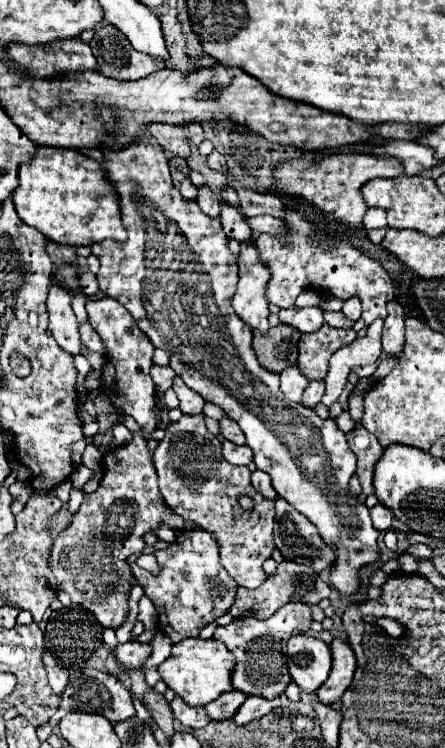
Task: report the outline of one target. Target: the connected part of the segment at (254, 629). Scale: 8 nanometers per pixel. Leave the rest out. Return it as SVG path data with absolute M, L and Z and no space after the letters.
M288 602L268 620L236 618L228 626L218 626L214 632L214 640L224 642L236 658L232 670L232 686L248 696L262 696L266 700L274 700L276 696L284 694L284 690L292 682L286 664L286 642L290 640L290 636L308 632L310 624L310 606L306 606L304 602Z

